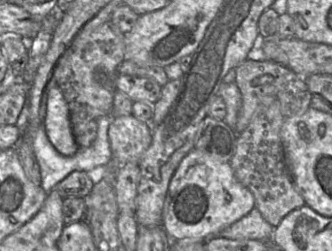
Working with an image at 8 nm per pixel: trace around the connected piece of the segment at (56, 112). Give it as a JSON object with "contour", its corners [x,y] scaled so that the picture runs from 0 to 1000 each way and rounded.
{"contour":[[[160,311],[139,339],[130,498],[148,562],[175,610],[217,622],[238,598],[217,526],[205,414]]]}

